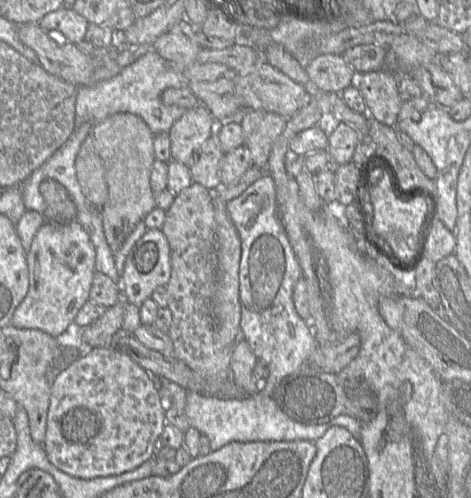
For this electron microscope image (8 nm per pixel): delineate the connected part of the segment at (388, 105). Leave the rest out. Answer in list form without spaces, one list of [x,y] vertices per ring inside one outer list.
[[[389,70],[371,71],[357,74],[355,84],[365,100],[367,114],[395,126],[403,103],[398,95],[398,76]]]

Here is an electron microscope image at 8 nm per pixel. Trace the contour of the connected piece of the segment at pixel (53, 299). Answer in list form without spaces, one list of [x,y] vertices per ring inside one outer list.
[[[77,220],[66,224],[46,221],[35,234],[27,252],[29,288],[14,311],[11,325],[20,329],[38,329],[53,337],[68,337],[78,311],[89,300],[95,262],[95,248]]]

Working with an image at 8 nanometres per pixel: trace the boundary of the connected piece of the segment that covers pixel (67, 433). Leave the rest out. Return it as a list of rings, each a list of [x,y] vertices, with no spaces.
[[[113,348],[87,349],[53,380],[44,450],[57,469],[72,477],[119,475],[154,455],[166,424],[165,410],[153,374]]]

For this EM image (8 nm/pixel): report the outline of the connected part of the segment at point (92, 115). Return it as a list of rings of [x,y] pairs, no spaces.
[[[153,49],[148,50],[114,77],[92,86],[77,86],[74,128],[84,122],[95,125],[115,113],[128,112],[141,117],[153,135],[169,132],[172,125],[187,109],[176,105],[165,105],[160,95],[168,87],[184,86],[187,86],[187,81],[181,71]]]

